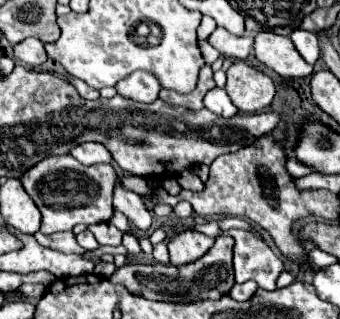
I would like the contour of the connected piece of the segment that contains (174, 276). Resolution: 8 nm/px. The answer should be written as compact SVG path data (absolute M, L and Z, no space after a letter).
M218 235L214 247L200 257L194 263L188 265L142 265L142 263L128 263L120 269L114 271L110 277L112 283L124 285L130 293L142 295L146 299L154 301L176 301L176 303L186 303L186 301L196 301L196 299L218 299L230 291L234 285L234 273L232 273L232 237L228 235Z

